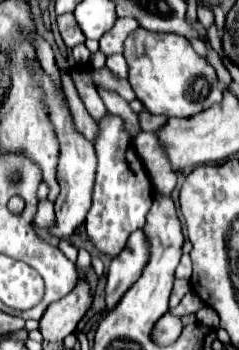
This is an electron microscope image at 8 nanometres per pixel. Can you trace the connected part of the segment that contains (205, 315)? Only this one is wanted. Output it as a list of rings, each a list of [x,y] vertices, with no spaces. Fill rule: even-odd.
[[[202,306],[196,312],[196,318],[198,318],[198,322],[202,322],[202,324],[206,324],[210,328],[216,328],[218,326],[218,314],[210,306]]]

